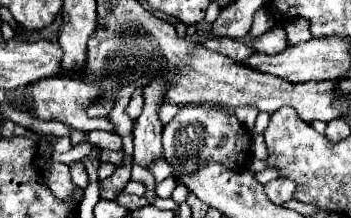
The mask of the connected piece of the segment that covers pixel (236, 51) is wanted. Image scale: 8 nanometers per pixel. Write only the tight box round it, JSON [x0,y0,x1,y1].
[203,37,253,63]

